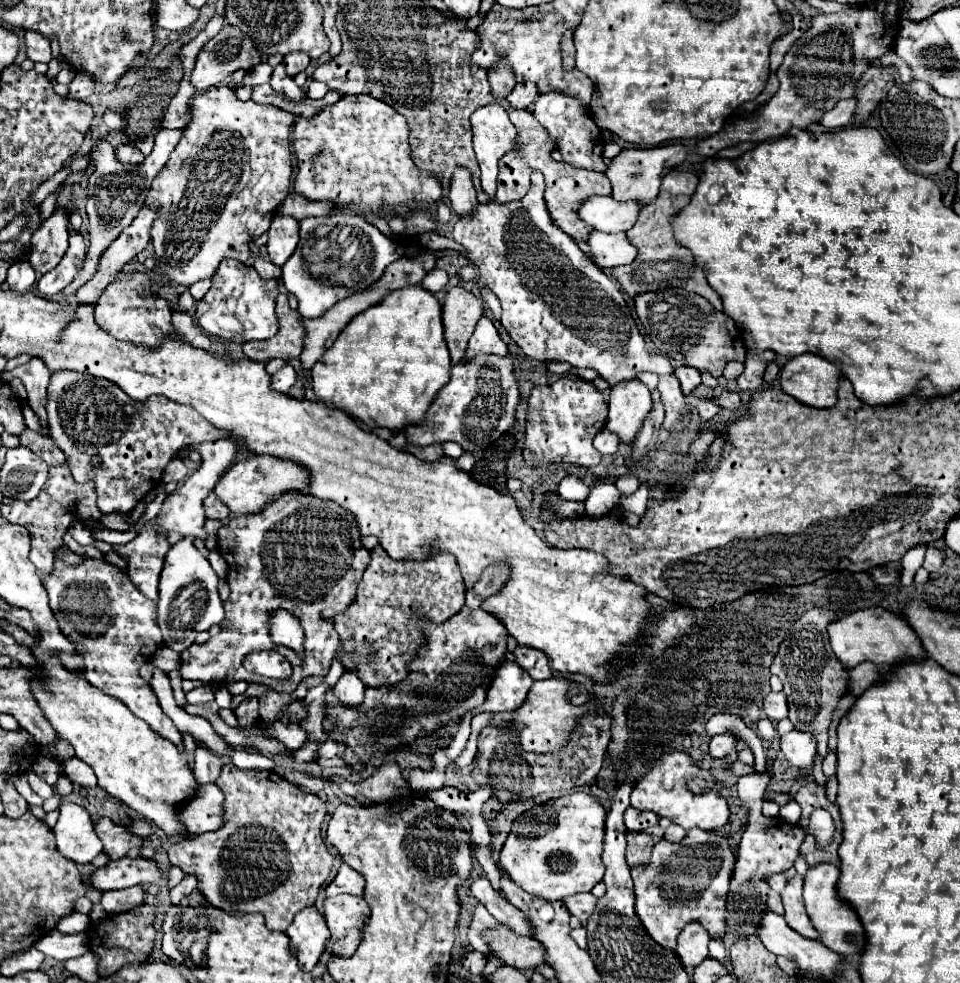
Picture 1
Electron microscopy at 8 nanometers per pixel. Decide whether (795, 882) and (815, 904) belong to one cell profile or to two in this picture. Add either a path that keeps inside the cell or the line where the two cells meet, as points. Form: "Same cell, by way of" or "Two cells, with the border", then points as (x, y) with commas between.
Two cells, with the border (803, 876), (803, 893), (801, 894), (801, 896), (803, 896), (805, 912), (808, 914), (809, 920), (812, 922), (813, 928), (819, 933), (819, 940)

